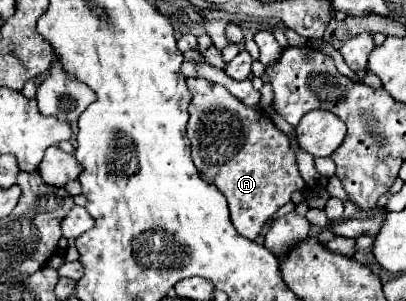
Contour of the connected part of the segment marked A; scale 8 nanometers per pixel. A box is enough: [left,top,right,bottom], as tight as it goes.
[187,78,305,240]

